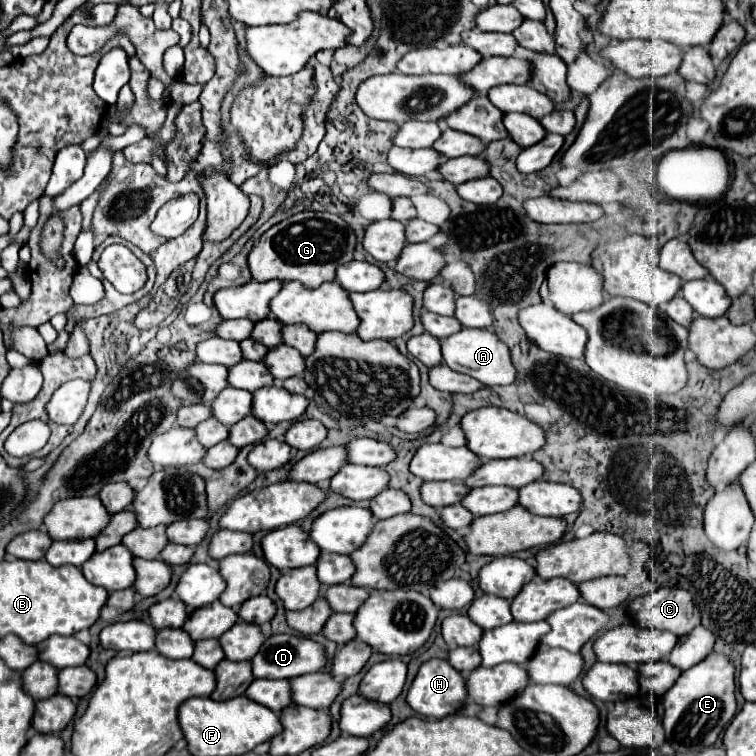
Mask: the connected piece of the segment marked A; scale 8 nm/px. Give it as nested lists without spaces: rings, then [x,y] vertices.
[[[463,328],[453,336],[447,336],[441,340],[441,352],[443,362],[461,374],[473,376],[485,386],[497,386],[497,384],[511,384],[515,380],[515,366],[511,364],[509,350],[503,346],[503,342],[491,332],[491,330],[475,330],[475,328]]]

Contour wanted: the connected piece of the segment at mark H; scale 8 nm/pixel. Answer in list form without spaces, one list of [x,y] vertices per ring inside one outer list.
[[[431,658],[421,664],[417,676],[413,678],[409,690],[407,690],[407,704],[419,712],[425,718],[445,718],[449,714],[455,714],[467,700],[465,690],[465,678],[461,672],[457,672],[447,660]]]

